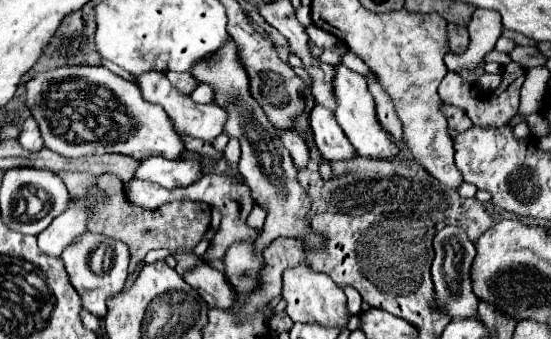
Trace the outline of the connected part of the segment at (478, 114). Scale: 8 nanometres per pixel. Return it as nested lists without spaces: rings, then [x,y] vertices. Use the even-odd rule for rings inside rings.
[[[510,62],[508,66],[502,68],[502,82],[500,82],[500,86],[494,92],[486,94],[486,96],[484,94],[480,96],[474,86],[466,84],[460,78],[460,74],[446,74],[442,84],[440,84],[440,88],[438,88],[438,94],[444,100],[444,104],[452,104],[452,106],[464,110],[474,126],[480,126],[480,128],[484,128],[484,126],[504,126],[519,110],[520,88],[522,88],[524,80],[526,80],[526,70],[520,64]]]

